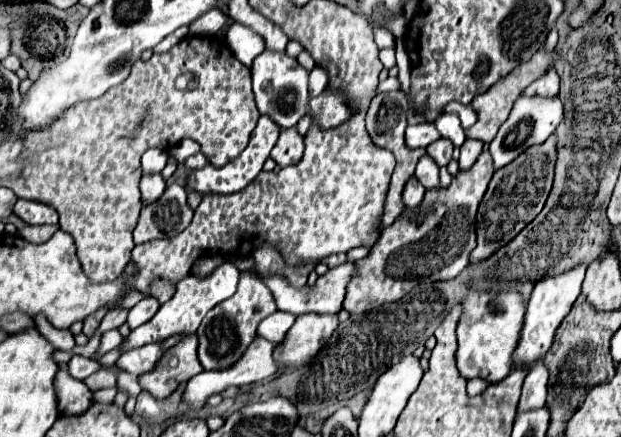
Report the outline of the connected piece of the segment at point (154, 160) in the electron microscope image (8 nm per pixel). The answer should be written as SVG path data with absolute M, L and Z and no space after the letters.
M148 149L142 155L144 173L160 173L168 161L168 153L164 149Z

